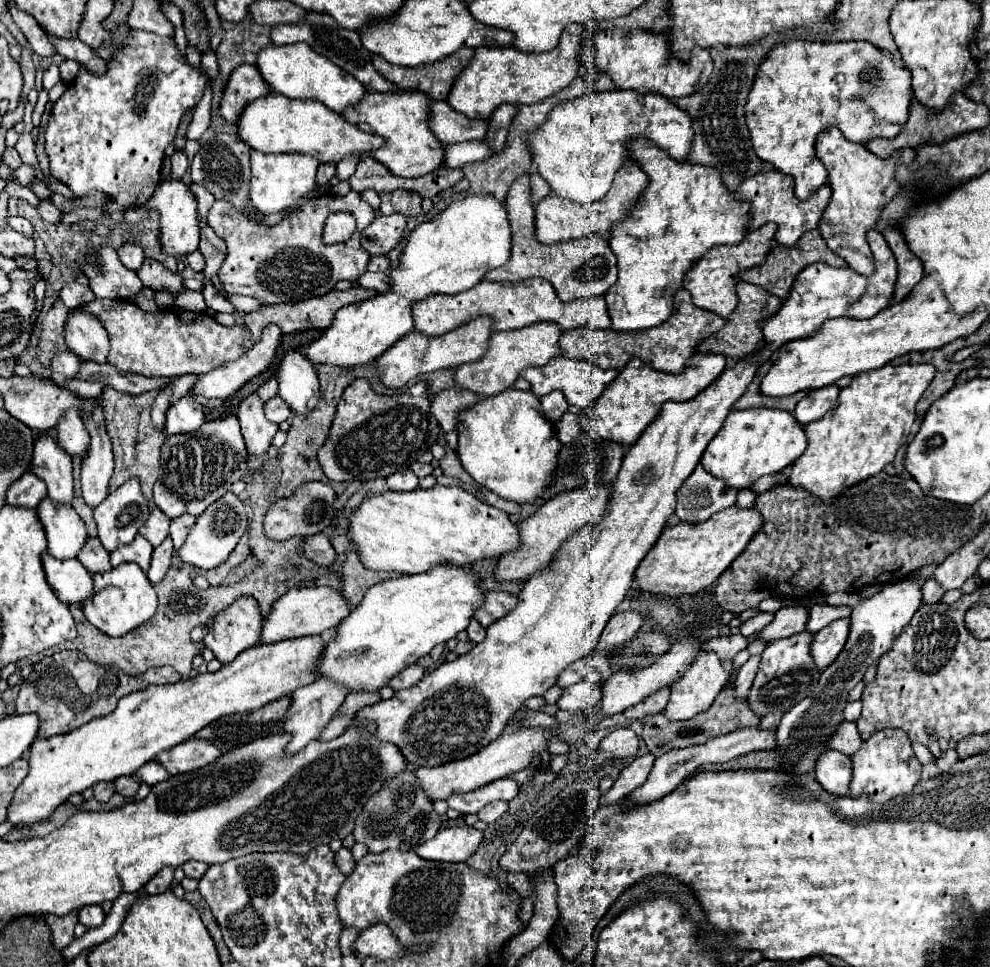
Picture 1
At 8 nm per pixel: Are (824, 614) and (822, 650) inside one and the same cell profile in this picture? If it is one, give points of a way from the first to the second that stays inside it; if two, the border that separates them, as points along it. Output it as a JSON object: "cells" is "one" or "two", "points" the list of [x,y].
{"cells":"two","points":[[816,633],[825,628],[825,626],[829,626],[835,620],[850,618]]}

